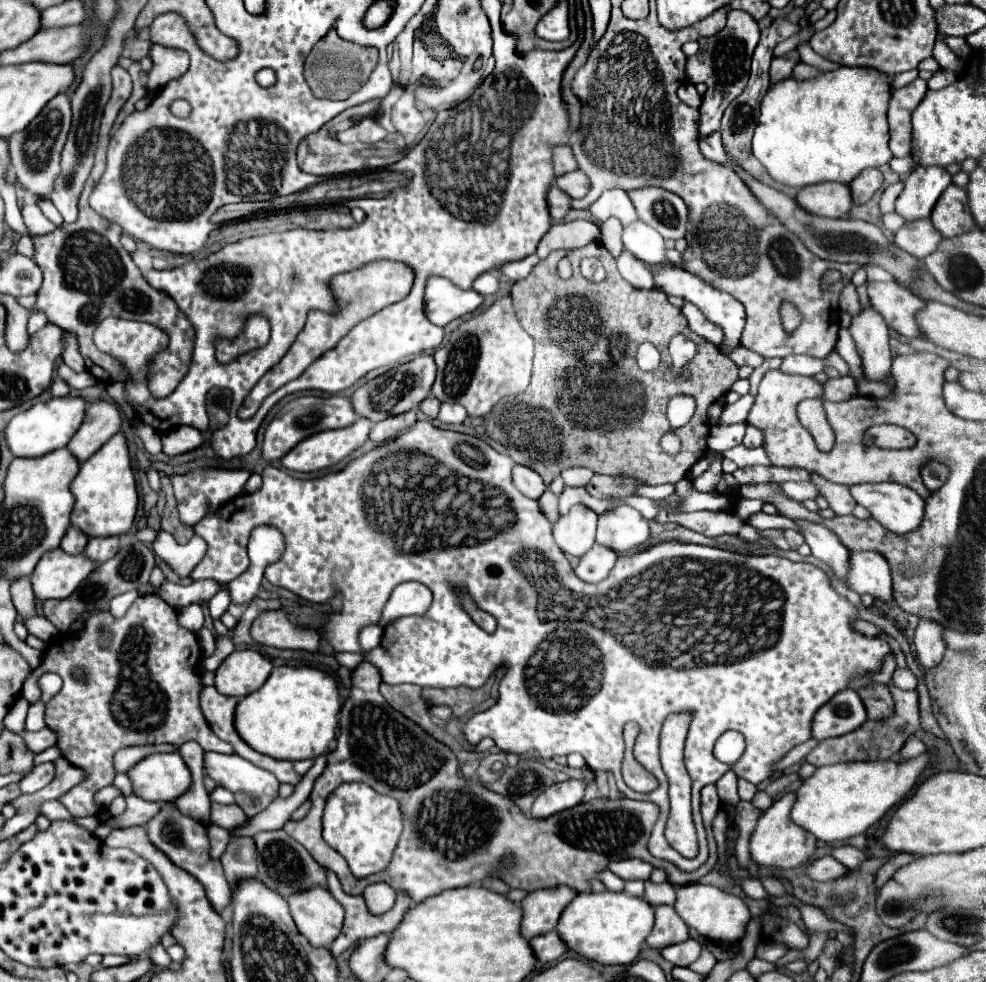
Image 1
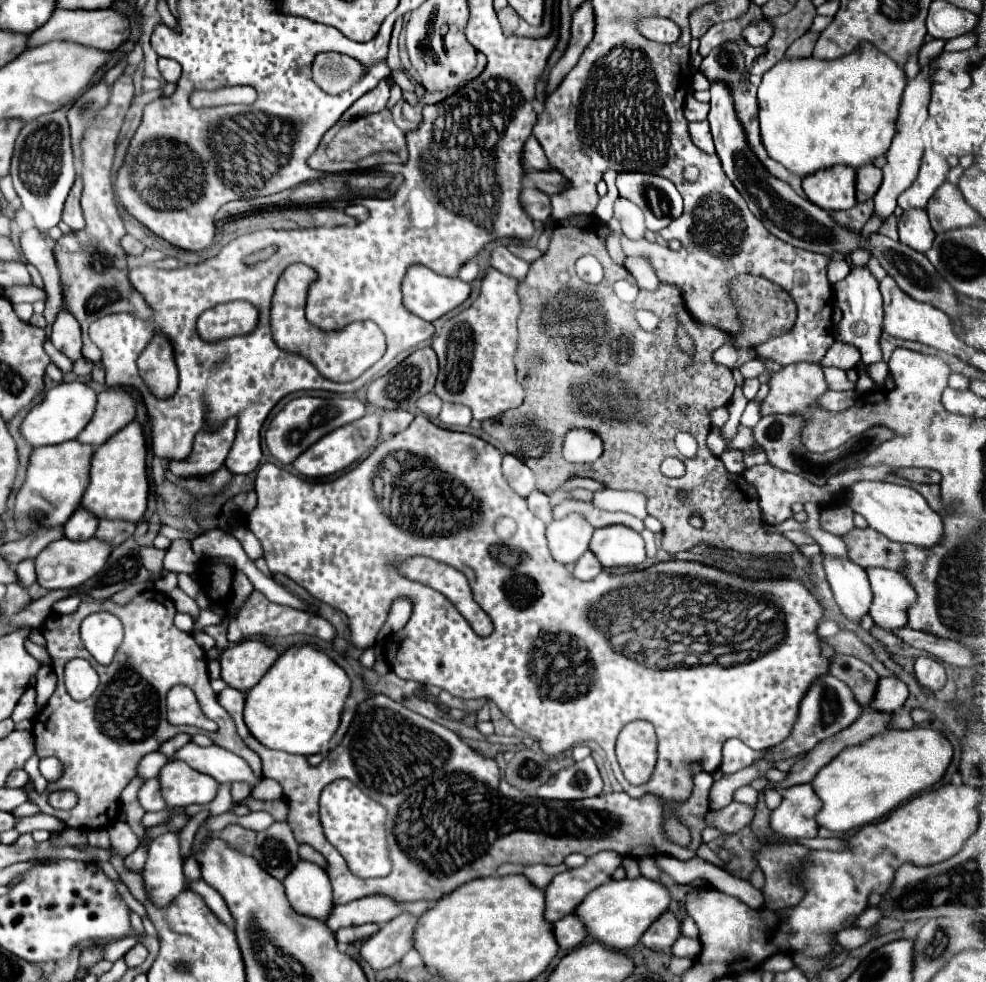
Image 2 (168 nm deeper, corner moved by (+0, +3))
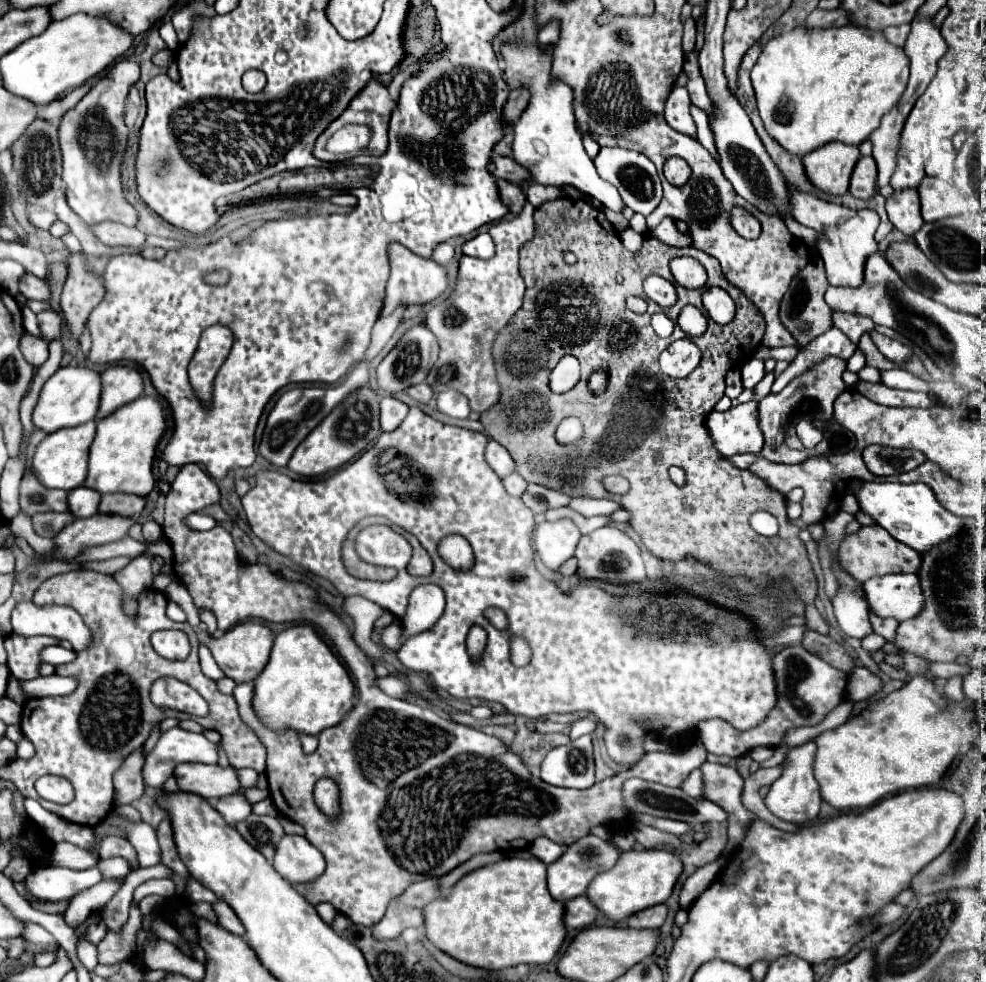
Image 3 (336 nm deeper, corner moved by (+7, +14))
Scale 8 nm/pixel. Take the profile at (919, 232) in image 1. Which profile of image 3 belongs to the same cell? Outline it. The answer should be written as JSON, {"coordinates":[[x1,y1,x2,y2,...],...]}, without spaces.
{"coordinates":[[915,188,911,190,895,190,891,198,887,198,887,214,891,224,901,230,905,236,913,236,923,228,919,194]]}

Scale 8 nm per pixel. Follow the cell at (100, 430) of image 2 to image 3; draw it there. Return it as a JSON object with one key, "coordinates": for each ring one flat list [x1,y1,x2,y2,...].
{"coordinates":[[111,366,101,374,101,400,99,400,99,418,95,420,103,420,107,418,107,414,113,414,119,406,125,406,127,402,133,402,135,398,139,398,143,394,143,380,139,376,137,370,131,370,127,366]]}

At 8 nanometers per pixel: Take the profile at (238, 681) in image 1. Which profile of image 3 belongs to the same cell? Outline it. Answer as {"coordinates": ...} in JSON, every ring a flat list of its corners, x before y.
{"coordinates":[[257,622,237,624,235,628,227,630,221,638,211,638,205,632,197,632,197,634,199,634,201,644,205,644,213,652,213,656,215,656,219,668,225,672,225,676,229,676,237,684,239,682,253,682,253,678,265,668,265,664,269,660,271,646,273,646,271,630,265,628,263,624,257,624]]}

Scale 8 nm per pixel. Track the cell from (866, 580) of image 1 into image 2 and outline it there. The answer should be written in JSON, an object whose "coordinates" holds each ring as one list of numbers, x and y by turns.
{"coordinates":[[866,569,874,601,870,617,882,629,898,629,908,623,908,609,916,603,916,591,912,583,892,569]]}

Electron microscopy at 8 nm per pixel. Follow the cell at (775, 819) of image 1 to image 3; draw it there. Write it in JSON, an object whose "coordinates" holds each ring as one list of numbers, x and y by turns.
{"coordinates":[[807,742,803,746,793,748,783,764,783,774,771,784,769,794,765,796,765,806,781,820,791,824,807,824,813,822,819,814,821,796,819,796,819,784,813,778,813,760,815,760,817,746,815,742]]}

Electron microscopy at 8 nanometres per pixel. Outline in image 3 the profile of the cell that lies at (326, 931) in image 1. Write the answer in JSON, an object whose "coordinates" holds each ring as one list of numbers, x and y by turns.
{"coordinates":[[283,836,273,858,273,868,289,884,307,884,325,870,323,854,303,836]]}

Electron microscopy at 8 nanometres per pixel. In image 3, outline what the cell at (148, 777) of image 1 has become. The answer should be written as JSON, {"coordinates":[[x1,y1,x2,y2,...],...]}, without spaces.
{"coordinates":[[181,764,175,766,173,776,179,784,181,792,197,794,205,800,223,798,235,794,239,788,239,780,235,768,221,768,217,764]]}

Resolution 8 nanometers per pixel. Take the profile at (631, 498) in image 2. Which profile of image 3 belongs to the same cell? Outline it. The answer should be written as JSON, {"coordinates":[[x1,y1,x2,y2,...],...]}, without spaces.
{"coordinates":[[573,498,569,502,569,506,583,514,583,516,597,516,597,514,611,514,615,510,621,510,621,506,611,500,611,498,587,498,587,500,579,500,579,498]]}

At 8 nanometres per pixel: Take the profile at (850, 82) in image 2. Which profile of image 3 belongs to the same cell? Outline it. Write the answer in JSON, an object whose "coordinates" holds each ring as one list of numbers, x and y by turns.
{"coordinates":[[851,24,827,30,795,28,785,32,763,48,759,60,751,70,757,108,767,134,771,134,771,138,775,138,775,142,779,142,785,150,791,150,791,154,799,156,805,156,829,142,859,146,875,128,879,128,883,114,891,112,891,108,897,106,907,88,907,78,909,60,903,48,889,44,883,32]]}

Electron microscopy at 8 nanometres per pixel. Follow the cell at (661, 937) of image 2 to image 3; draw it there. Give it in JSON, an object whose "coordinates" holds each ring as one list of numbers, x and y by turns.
{"coordinates":[[657,904,633,914,627,920,627,924,629,928,637,928,637,930,659,930,665,924,665,918,667,918,667,906]]}

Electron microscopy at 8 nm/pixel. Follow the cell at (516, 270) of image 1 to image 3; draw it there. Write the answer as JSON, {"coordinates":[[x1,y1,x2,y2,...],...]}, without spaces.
{"coordinates":[[487,232,479,234,473,240,469,240,469,242,463,244,463,254,487,260,487,258,495,256,495,242,493,242,493,238]]}

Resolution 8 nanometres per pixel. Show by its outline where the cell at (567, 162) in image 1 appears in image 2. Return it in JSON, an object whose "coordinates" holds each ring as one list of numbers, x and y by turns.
{"coordinates":[[528,137,524,149,522,149,522,165,524,169,548,169,548,161,546,155,540,147,540,143,536,141,536,137]]}

